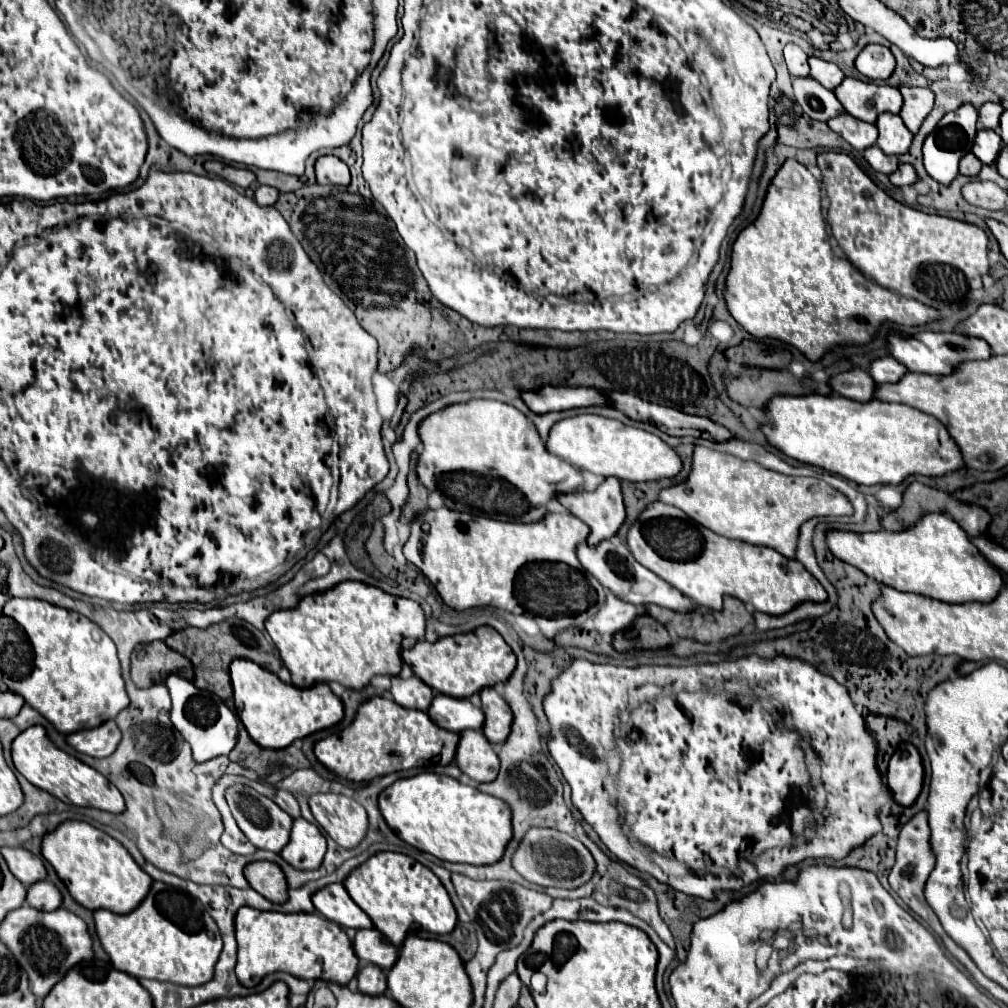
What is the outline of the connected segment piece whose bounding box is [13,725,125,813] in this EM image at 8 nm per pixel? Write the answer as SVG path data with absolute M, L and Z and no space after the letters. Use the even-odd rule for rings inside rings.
M41 725L25 729L15 741L13 741L13 763L21 775L25 775L35 787L51 793L53 797L61 799L63 803L69 805L79 805L79 807L95 807L103 809L109 813L121 813L125 811L125 801L123 795L109 783L99 771L93 767L85 765L77 757L57 749L49 739L47 733Z

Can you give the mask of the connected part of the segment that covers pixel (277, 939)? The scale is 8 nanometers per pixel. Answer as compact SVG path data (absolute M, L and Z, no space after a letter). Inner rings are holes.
M241 907L235 919L239 961L237 977L245 987L255 987L259 981L275 971L291 973L299 979L325 979L331 983L347 985L359 967L353 955L353 943L341 925L335 925L315 913L277 913Z

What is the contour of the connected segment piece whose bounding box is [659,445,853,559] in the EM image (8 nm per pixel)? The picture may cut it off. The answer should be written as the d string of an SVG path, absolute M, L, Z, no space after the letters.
M697 445L693 471L681 485L663 489L659 501L685 511L699 525L737 541L763 545L795 559L799 529L805 521L823 515L853 515L851 501L819 477L791 477Z

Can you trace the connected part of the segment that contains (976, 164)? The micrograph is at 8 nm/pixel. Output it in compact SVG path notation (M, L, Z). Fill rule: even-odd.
M967 153L967 155L963 155L963 159L961 159L961 163L959 163L959 173L961 173L961 175L975 177L975 175L979 175L981 165L983 165L983 163L981 163L973 153Z

